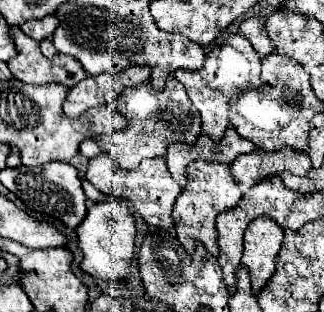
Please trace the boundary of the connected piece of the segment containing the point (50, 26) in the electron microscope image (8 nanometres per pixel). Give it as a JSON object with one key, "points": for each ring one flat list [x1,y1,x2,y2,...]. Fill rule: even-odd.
{"points":[[45,16,43,20,27,20,27,22,21,26,21,30,23,30,29,38,33,38,35,42,41,42,41,40,45,40,45,38,53,38,53,32,55,32,57,26,59,26,59,20,57,20,55,16]]}

